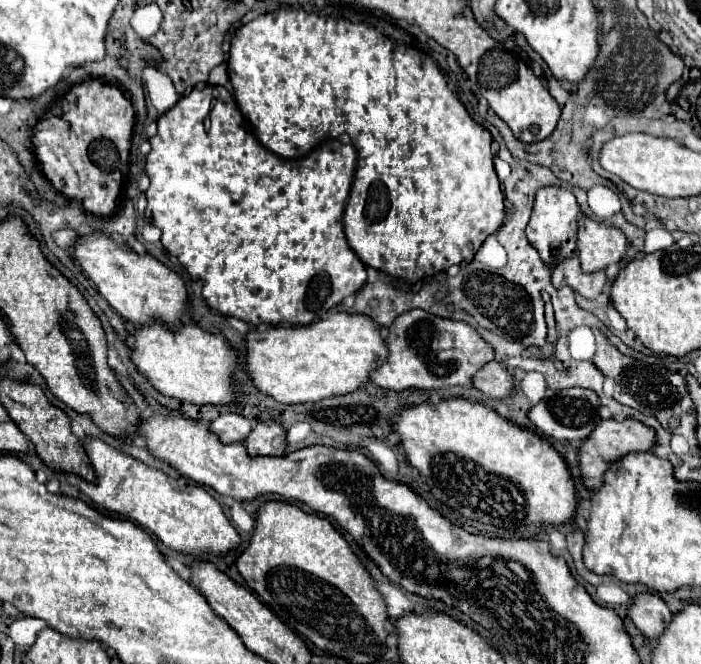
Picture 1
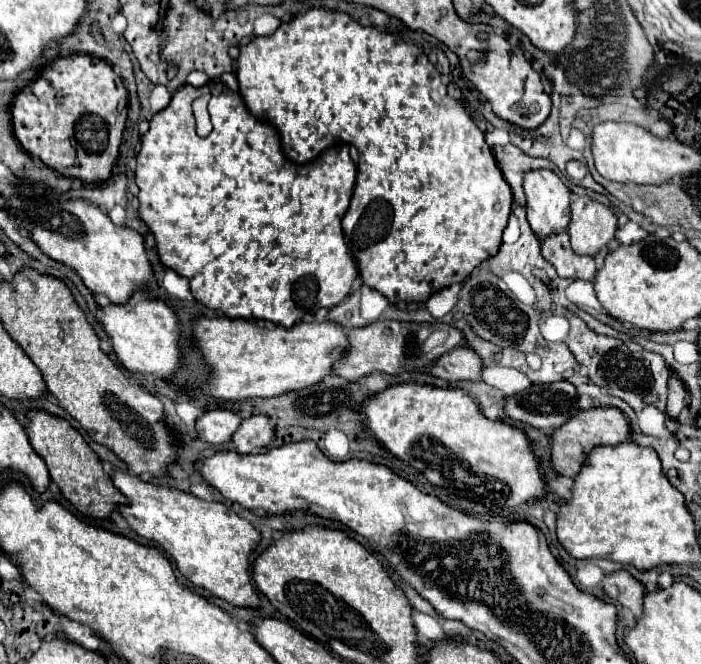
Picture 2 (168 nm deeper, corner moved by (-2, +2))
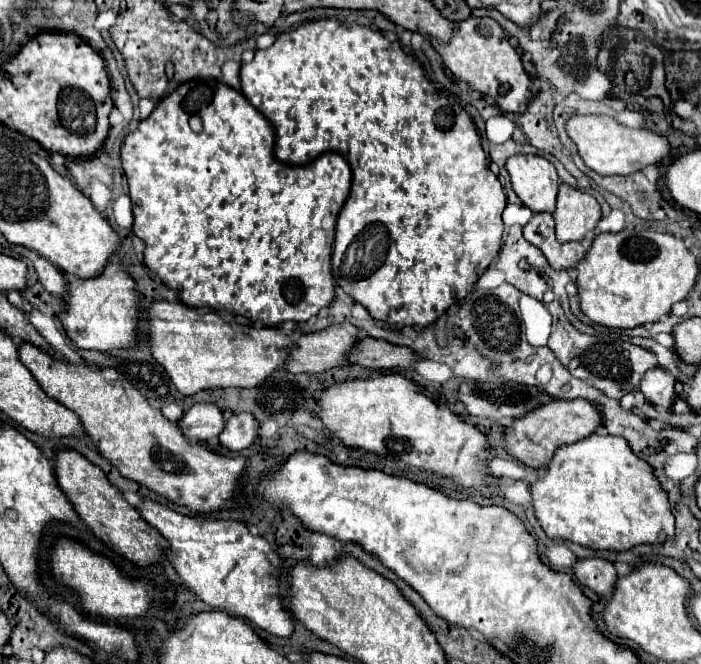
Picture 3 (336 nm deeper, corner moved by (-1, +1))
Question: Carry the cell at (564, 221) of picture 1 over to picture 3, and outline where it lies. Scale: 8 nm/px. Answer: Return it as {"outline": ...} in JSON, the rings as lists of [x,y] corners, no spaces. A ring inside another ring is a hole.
{"outline":[[[515,154],[505,160],[511,184],[519,200],[533,212],[553,212],[559,190],[555,166],[543,156]]]}

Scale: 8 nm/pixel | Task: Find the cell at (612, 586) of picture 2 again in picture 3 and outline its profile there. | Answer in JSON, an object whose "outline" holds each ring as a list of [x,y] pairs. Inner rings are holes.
{"outline":[[[577,558],[573,562],[573,572],[577,580],[595,590],[601,596],[609,596],[613,592],[613,584],[617,580],[615,566],[603,558]]]}

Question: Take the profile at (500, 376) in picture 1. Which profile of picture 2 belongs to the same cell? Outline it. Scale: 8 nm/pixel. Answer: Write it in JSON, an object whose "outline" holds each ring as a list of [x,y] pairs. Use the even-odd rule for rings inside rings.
{"outline":[[[454,349],[432,367],[432,375],[446,381],[482,381],[482,371],[482,359],[470,349]]]}

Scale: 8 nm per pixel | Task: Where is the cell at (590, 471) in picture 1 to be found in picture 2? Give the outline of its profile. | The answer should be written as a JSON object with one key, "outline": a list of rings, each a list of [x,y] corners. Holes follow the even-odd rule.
{"outline":[[[596,407],[590,411],[580,411],[566,425],[552,433],[552,467],[566,477],[576,477],[580,473],[580,467],[586,463],[586,455],[590,455],[590,449],[596,449],[600,445],[620,445],[628,441],[630,435],[630,421],[620,409]]]}

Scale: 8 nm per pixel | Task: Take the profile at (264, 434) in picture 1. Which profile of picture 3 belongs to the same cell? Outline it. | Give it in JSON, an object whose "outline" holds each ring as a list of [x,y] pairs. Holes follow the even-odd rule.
{"outline":[[[247,412],[233,414],[227,422],[223,432],[219,434],[221,446],[225,446],[231,452],[239,452],[249,448],[257,438],[259,422],[255,422],[253,416],[247,416]]]}

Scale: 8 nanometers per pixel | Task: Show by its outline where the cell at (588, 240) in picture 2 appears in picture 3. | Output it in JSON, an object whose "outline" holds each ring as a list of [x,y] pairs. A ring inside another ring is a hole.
{"outline":[[[561,182],[559,186],[561,188],[557,192],[557,206],[553,212],[557,240],[579,242],[587,232],[595,230],[601,218],[599,202],[591,194],[581,192],[569,184]]]}

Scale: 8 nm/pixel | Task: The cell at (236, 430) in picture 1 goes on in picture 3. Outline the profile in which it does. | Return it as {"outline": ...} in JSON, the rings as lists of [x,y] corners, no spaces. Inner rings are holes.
{"outline":[[[193,404],[177,424],[189,440],[207,442],[221,434],[225,420],[215,404]]]}

